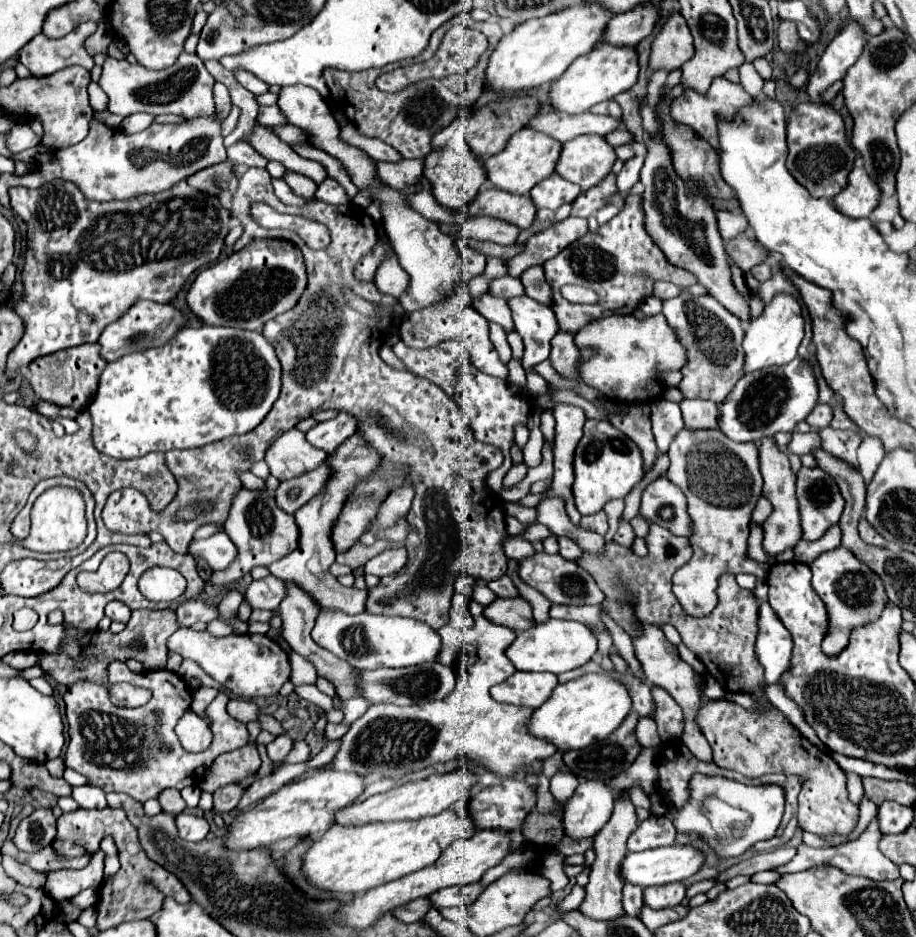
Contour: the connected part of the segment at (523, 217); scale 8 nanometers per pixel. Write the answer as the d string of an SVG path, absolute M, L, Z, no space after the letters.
M484 188L468 206L474 216L498 216L516 224L520 230L528 228L536 218L536 206L530 196L516 196L498 188Z

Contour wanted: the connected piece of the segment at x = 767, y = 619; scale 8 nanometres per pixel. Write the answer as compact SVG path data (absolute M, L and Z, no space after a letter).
M768 602L760 604L760 634L756 654L764 668L766 682L778 682L788 672L792 658L792 636Z

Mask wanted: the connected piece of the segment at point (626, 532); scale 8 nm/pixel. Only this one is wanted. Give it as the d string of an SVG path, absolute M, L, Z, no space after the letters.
M620 520L620 526L618 526L618 532L614 534L614 542L618 542L620 546L630 546L634 540L634 530L630 526L630 522L624 522Z

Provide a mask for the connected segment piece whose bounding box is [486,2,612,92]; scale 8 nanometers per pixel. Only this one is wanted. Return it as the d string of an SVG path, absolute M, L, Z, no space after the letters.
M580 2L576 6L562 8L550 16L526 20L506 34L488 60L486 84L494 90L518 92L530 90L544 82L558 80L566 68L578 58L588 54L594 44L602 42L604 30L612 12L596 2Z

